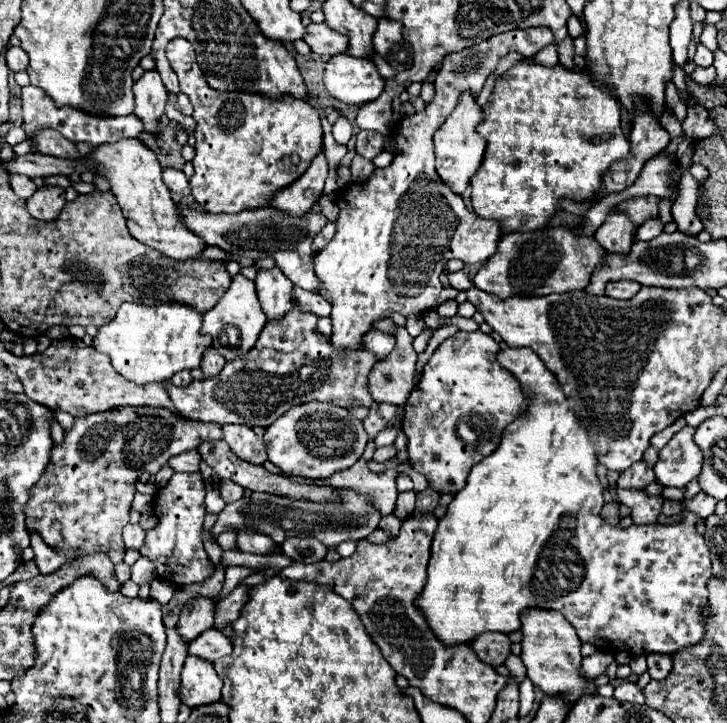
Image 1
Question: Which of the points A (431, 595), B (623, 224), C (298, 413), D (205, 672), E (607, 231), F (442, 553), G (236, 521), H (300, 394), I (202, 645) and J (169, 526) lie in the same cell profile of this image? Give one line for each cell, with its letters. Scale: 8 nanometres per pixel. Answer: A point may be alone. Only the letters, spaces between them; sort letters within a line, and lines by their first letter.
A F
B E
C
D
G
H
I
J

